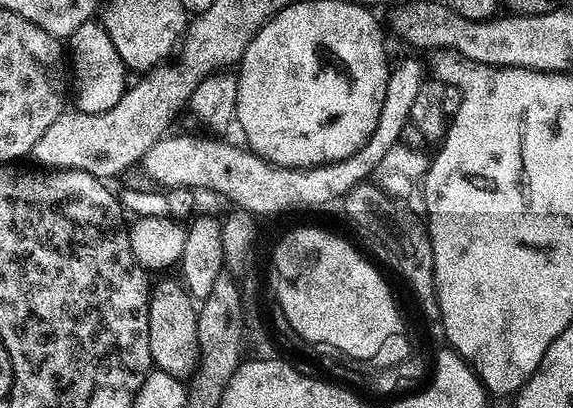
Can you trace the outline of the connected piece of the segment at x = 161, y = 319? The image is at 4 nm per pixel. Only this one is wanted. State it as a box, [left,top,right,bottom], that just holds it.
[149,282,199,381]

